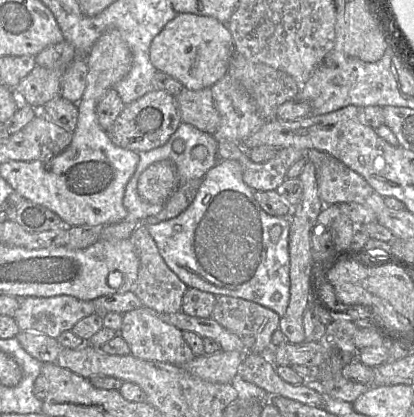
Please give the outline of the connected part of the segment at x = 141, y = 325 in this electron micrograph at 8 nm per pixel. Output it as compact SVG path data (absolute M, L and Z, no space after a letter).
M140 307L122 315L122 327L118 333L128 344L130 354L146 361L157 361L183 367L195 358L183 338L182 331L164 322L159 314Z

